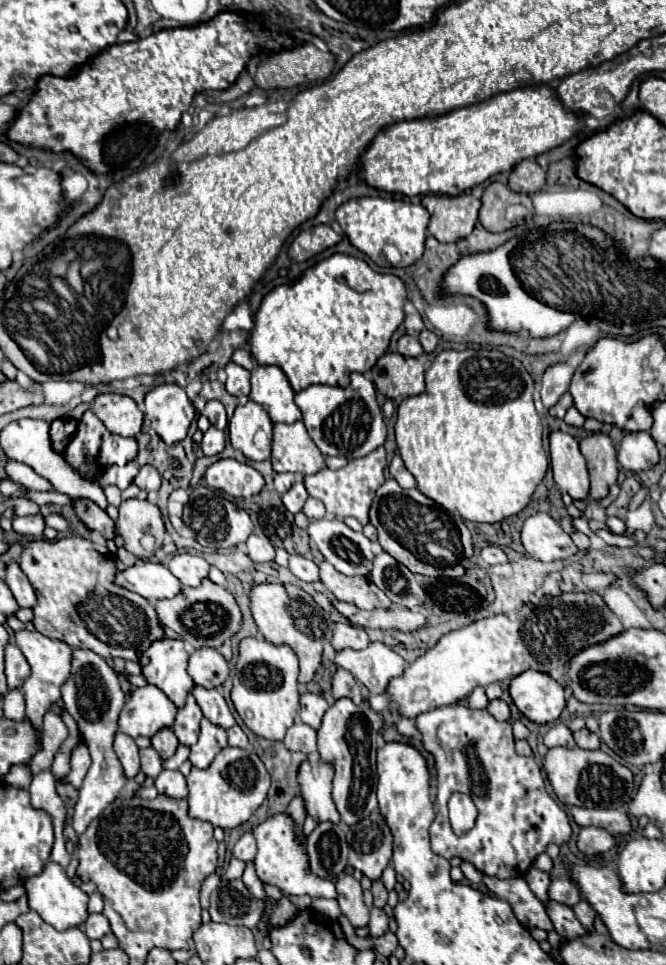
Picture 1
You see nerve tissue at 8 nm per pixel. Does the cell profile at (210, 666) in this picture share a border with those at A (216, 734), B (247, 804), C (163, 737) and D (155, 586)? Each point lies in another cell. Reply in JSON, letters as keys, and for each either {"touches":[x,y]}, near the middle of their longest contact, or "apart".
{"A":"apart","B":"apart","C":"apart","D":"apart"}

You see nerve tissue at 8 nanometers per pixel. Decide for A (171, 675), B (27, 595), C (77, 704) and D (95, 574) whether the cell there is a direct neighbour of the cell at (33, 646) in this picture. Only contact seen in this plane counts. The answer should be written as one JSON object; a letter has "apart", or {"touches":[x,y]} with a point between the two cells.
{"A":"apart","B":"apart","C":{"touches":[69,674]},"D":{"touches":[54,639]}}

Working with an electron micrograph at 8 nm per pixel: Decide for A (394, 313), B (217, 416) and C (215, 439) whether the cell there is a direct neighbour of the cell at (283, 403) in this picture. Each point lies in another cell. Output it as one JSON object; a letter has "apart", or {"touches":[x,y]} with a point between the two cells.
{"A":{"touches":[282,371]},"B":"apart","C":"apart"}

